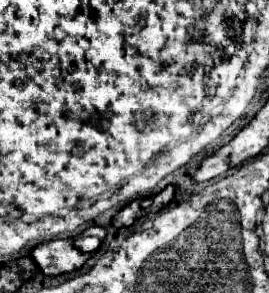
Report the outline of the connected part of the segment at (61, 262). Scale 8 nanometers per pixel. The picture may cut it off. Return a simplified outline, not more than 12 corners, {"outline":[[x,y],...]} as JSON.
{"outline":[[50,240],[30,256],[44,274],[70,274],[90,254],[74,240]]}

